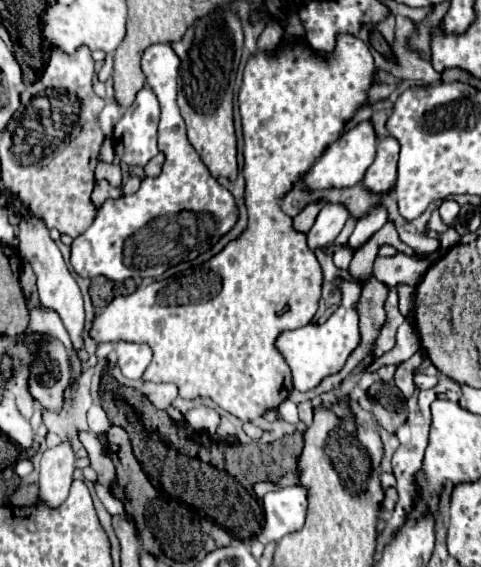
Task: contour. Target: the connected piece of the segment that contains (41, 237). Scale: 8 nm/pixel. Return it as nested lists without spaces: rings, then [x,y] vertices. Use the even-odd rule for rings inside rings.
[[[22,219],[18,227],[20,227],[20,253],[34,267],[34,273],[38,277],[40,303],[60,315],[60,319],[62,319],[62,323],[64,323],[64,327],[66,327],[66,331],[68,331],[68,335],[72,339],[72,347],[74,347],[74,353],[70,355],[72,383],[64,391],[64,403],[66,405],[72,405],[72,401],[76,397],[78,383],[80,383],[80,375],[82,375],[82,361],[76,355],[76,351],[80,351],[84,347],[84,305],[82,305],[82,295],[80,295],[80,289],[76,285],[74,277],[66,269],[66,263],[62,259],[60,249],[50,239],[48,229],[44,227],[44,223],[40,223],[40,219]]]

